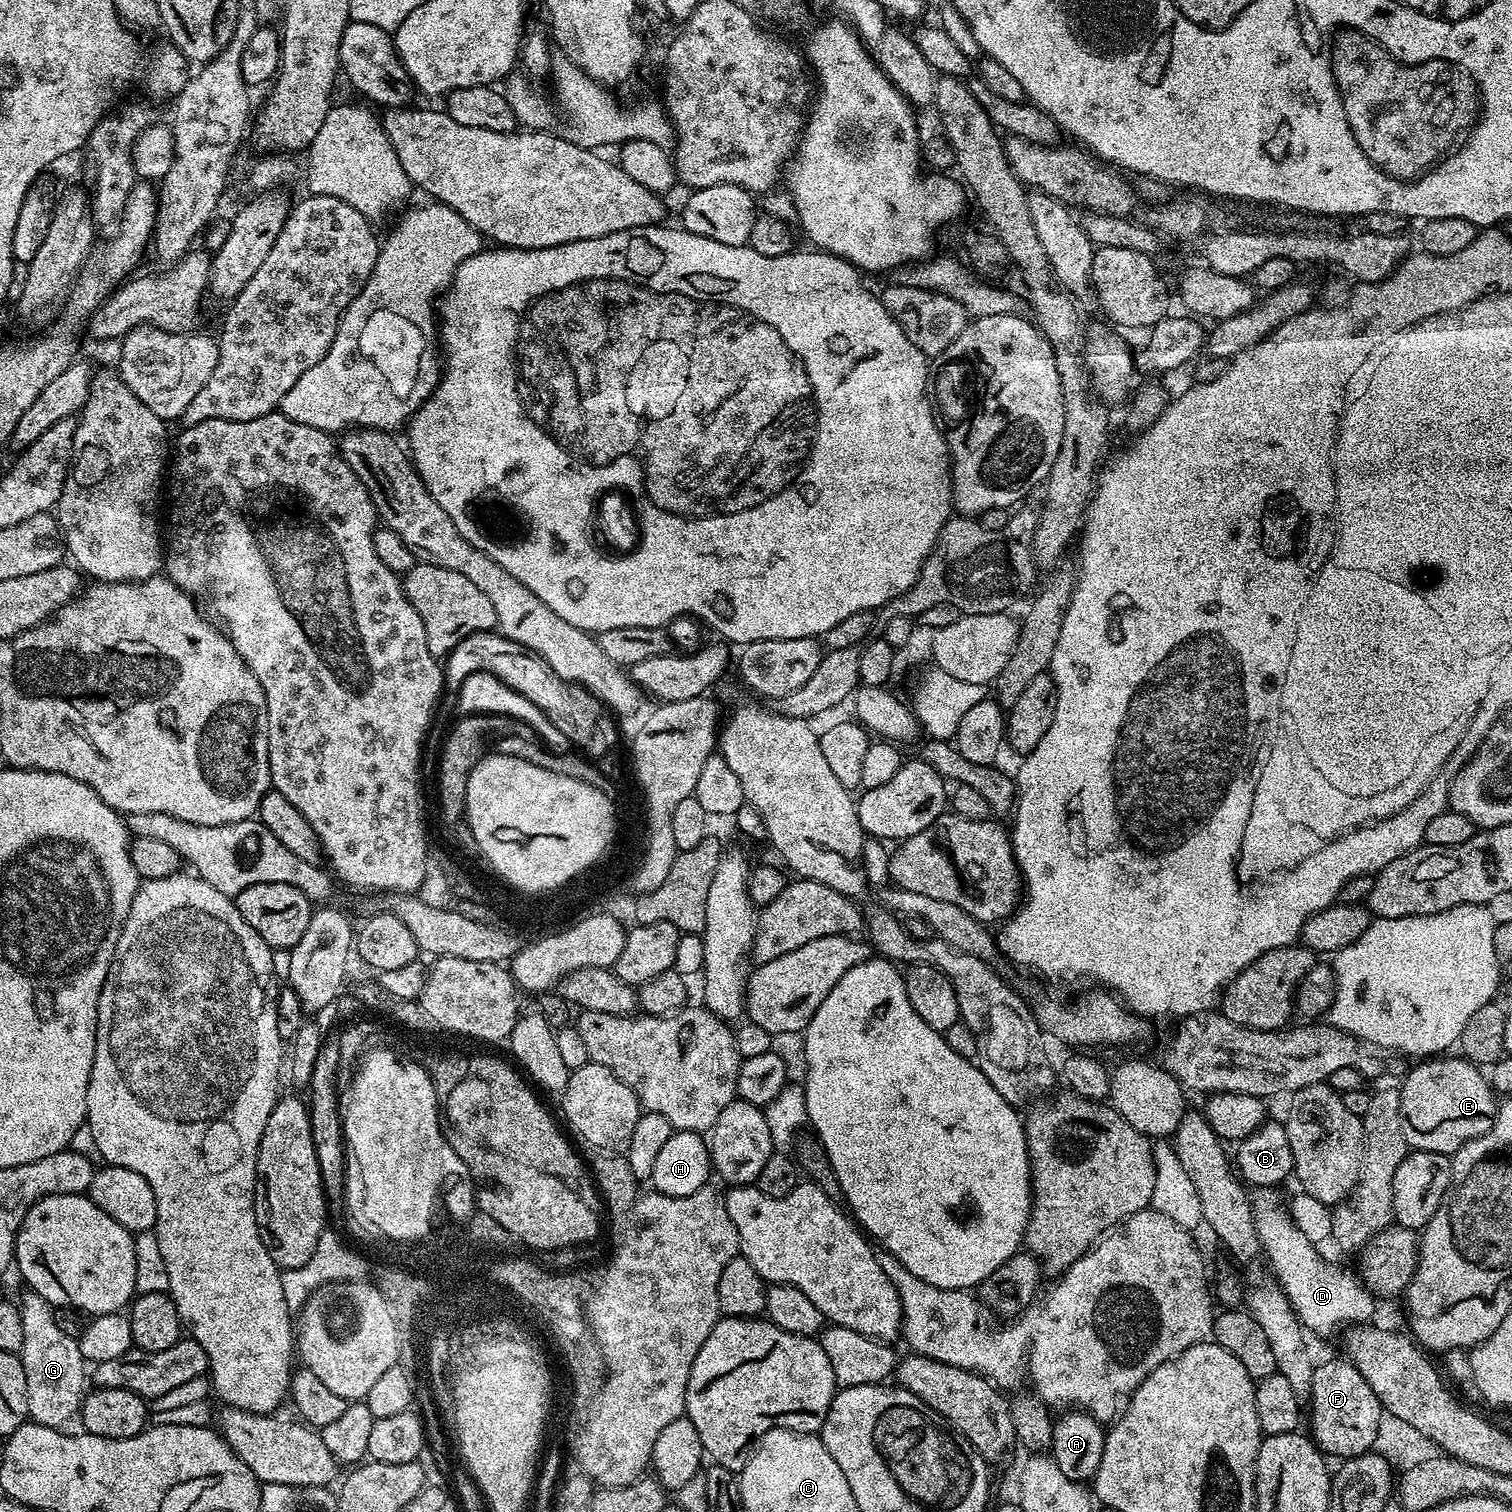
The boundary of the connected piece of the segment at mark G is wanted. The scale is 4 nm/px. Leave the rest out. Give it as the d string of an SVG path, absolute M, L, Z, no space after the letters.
M28 1290L25 1293L25 1296L18 1300L22 1314L22 1350L18 1355L26 1370L28 1415L37 1424L63 1429L68 1426L64 1424L77 1419L80 1405L84 1402L86 1361L79 1339L73 1333L58 1327L54 1306L37 1292Z

